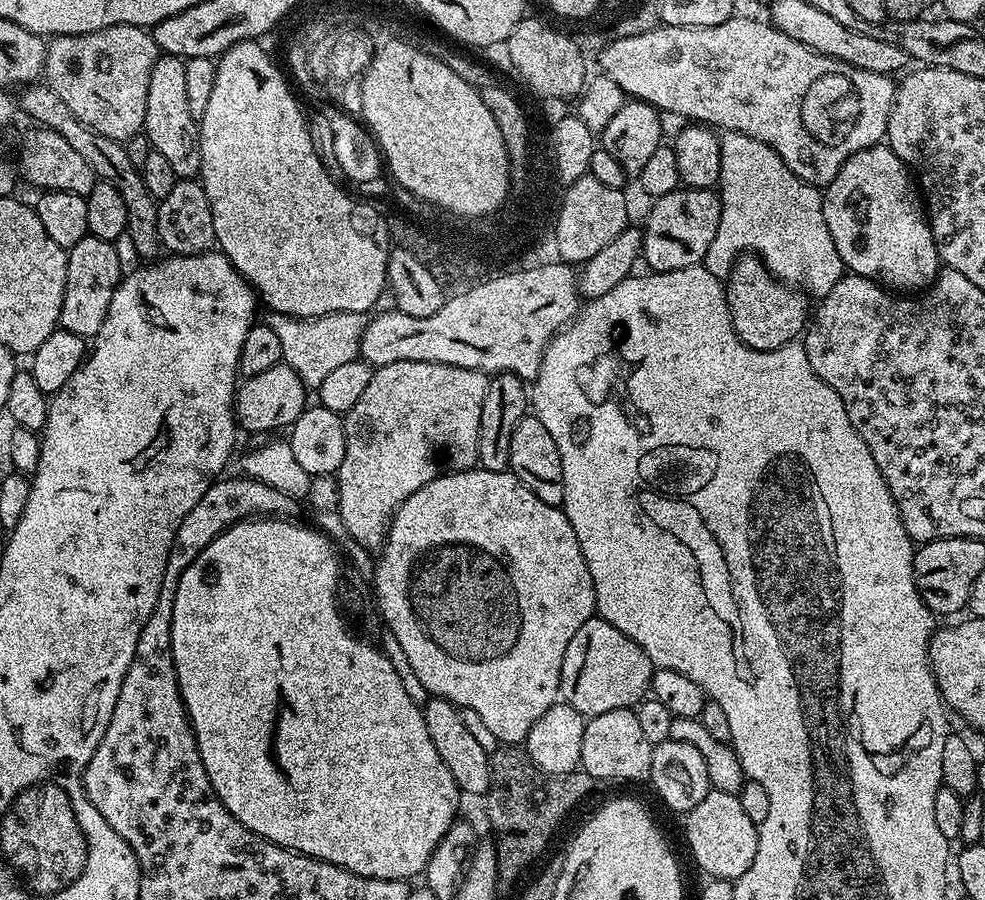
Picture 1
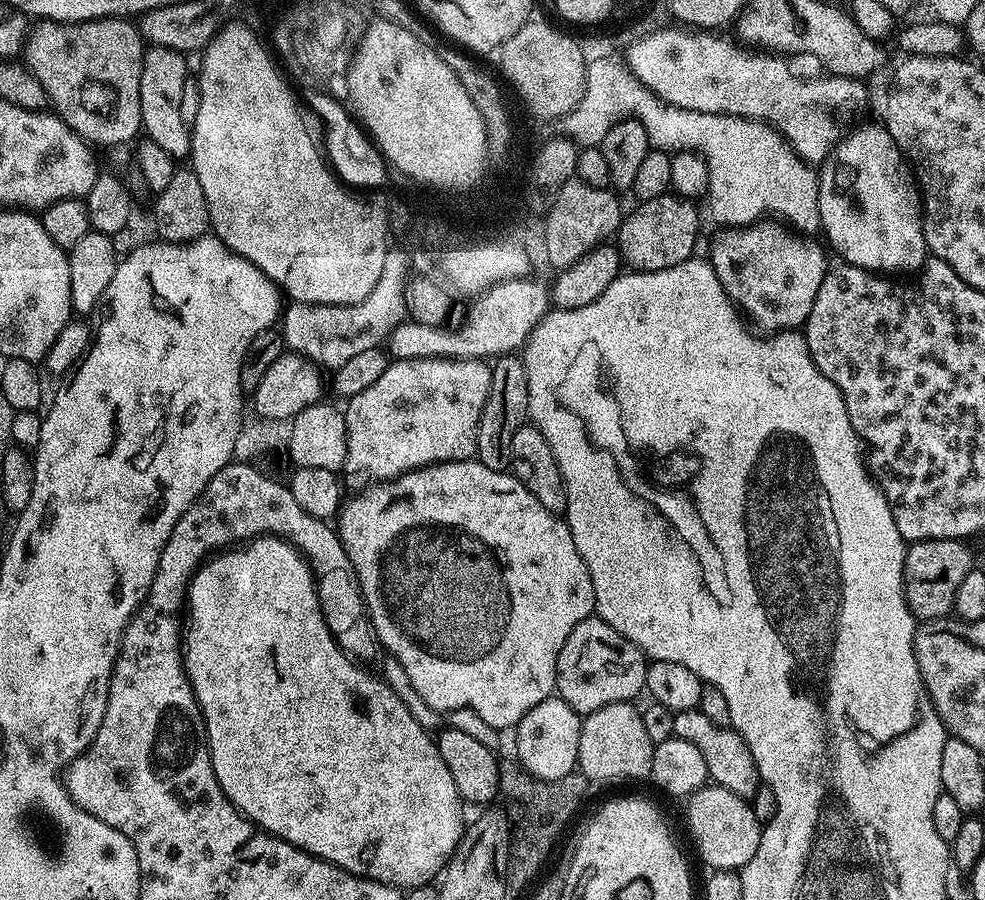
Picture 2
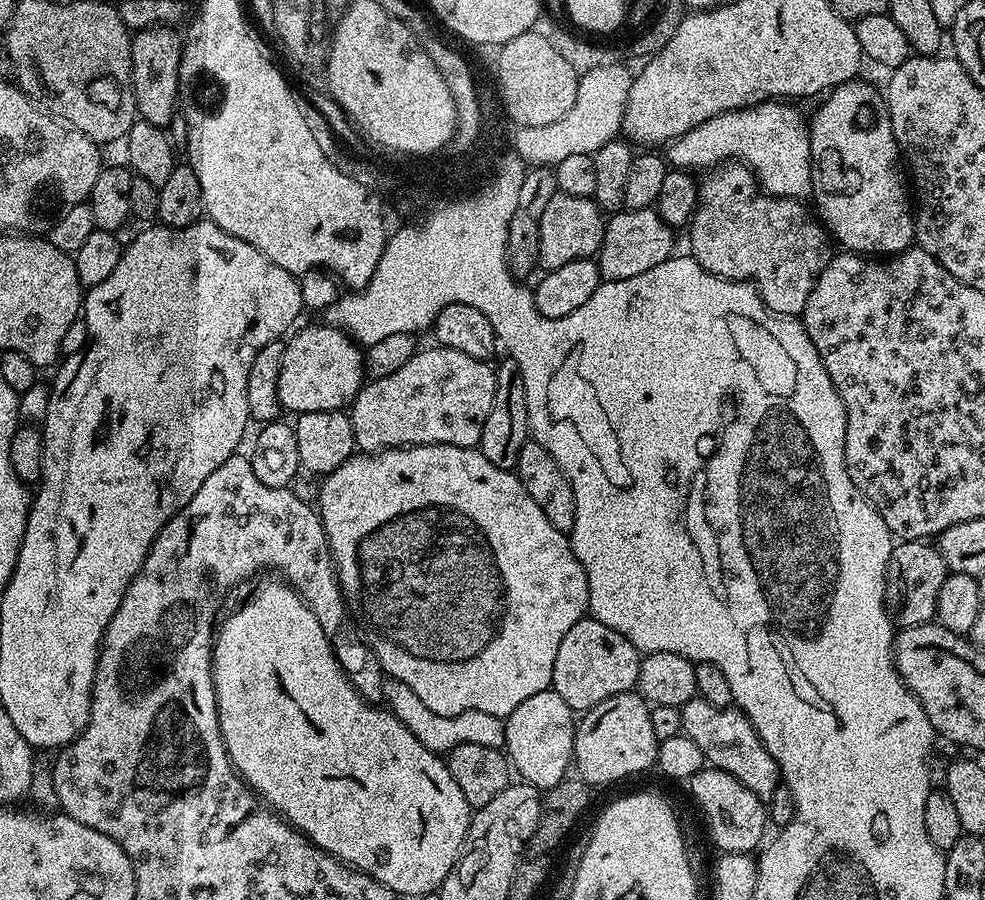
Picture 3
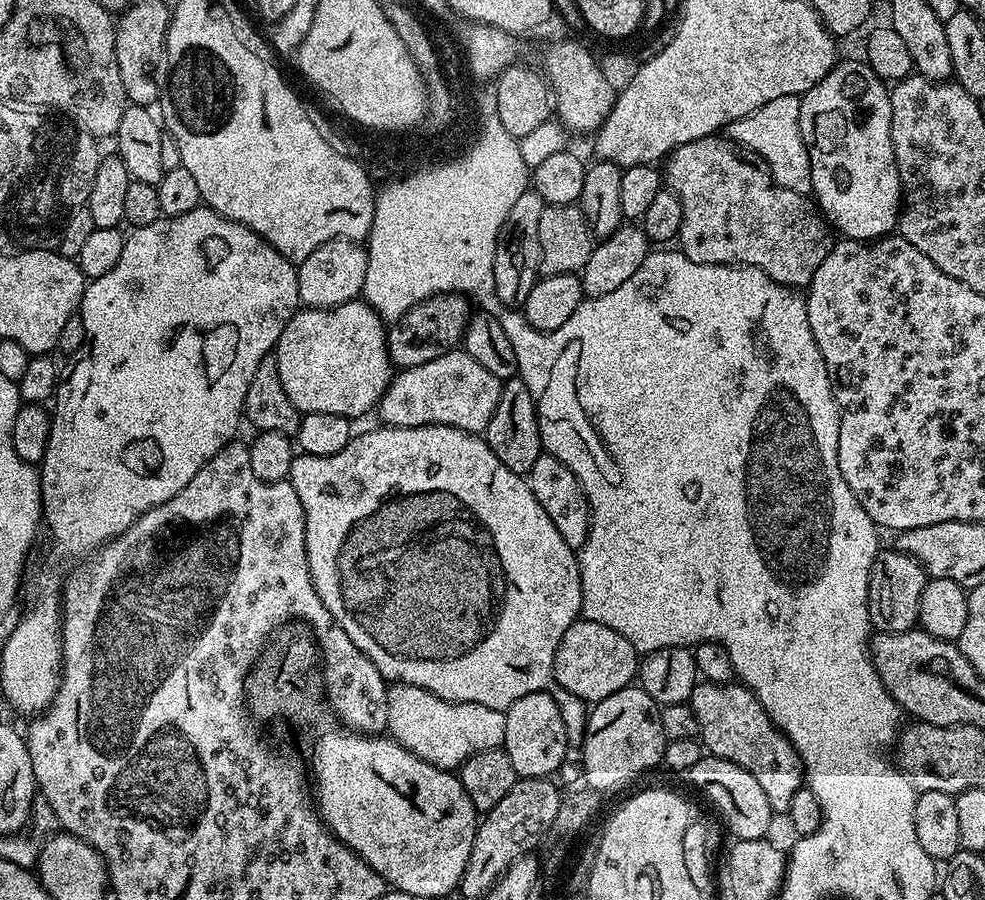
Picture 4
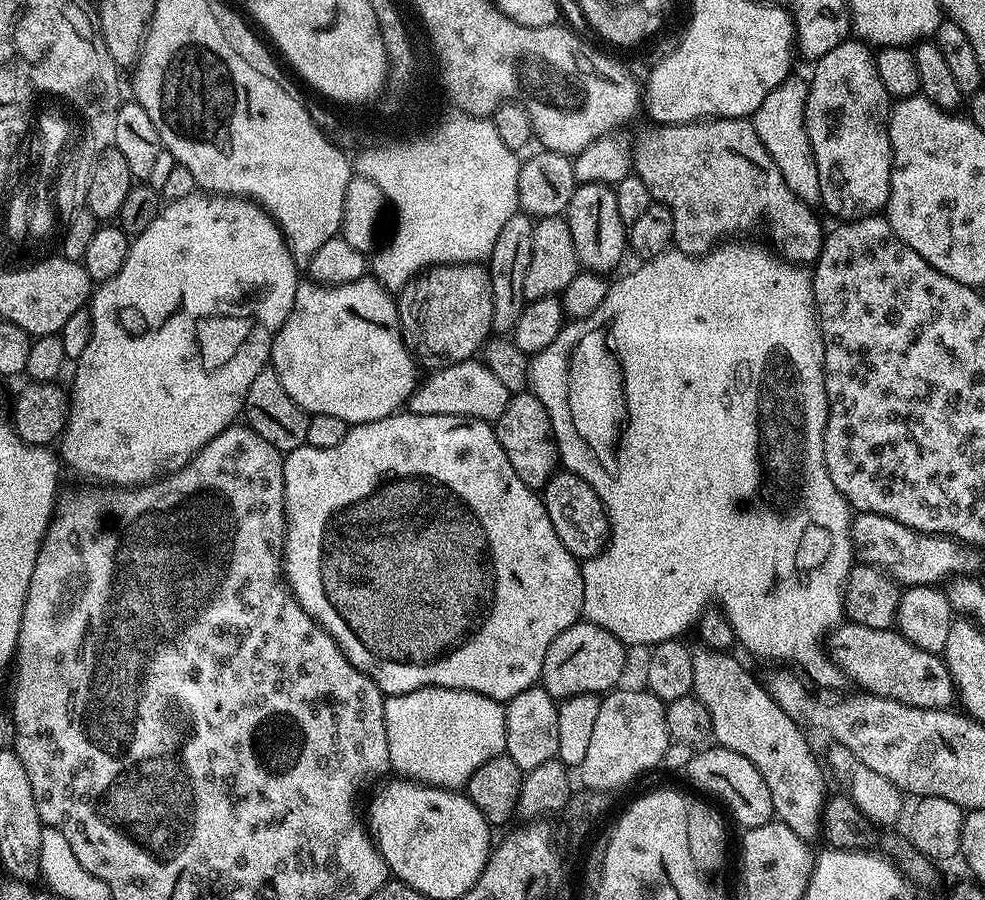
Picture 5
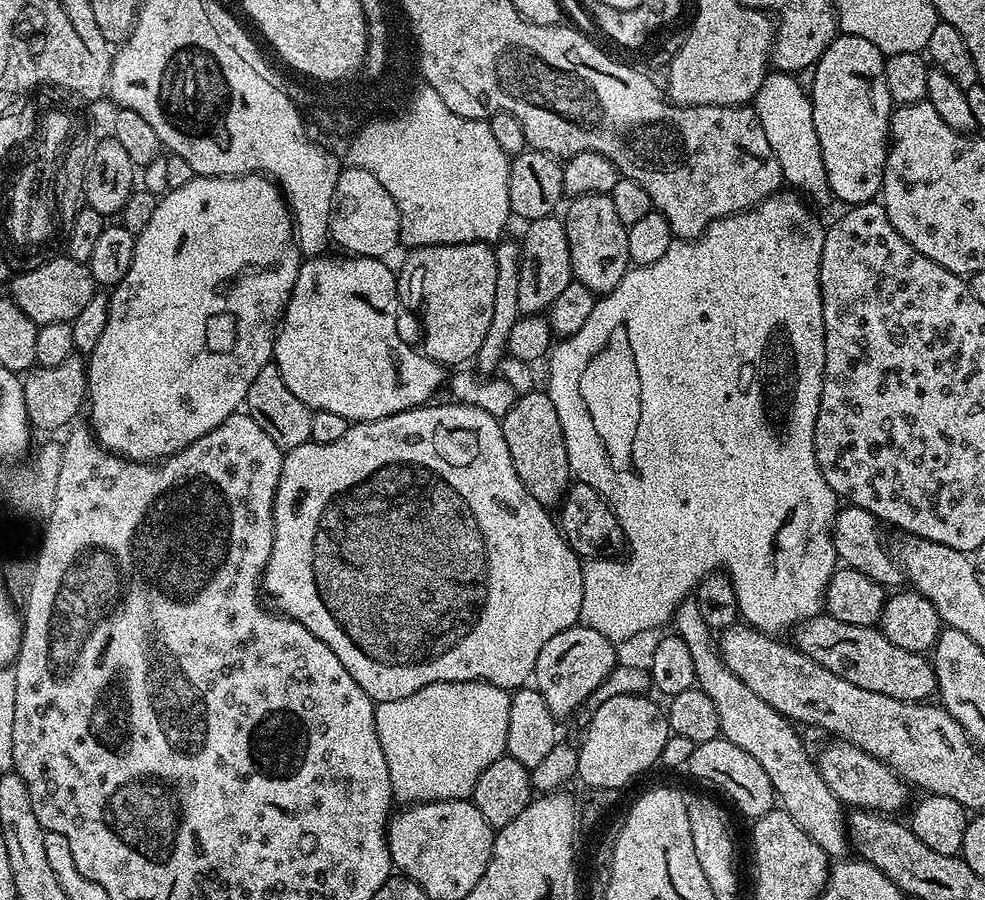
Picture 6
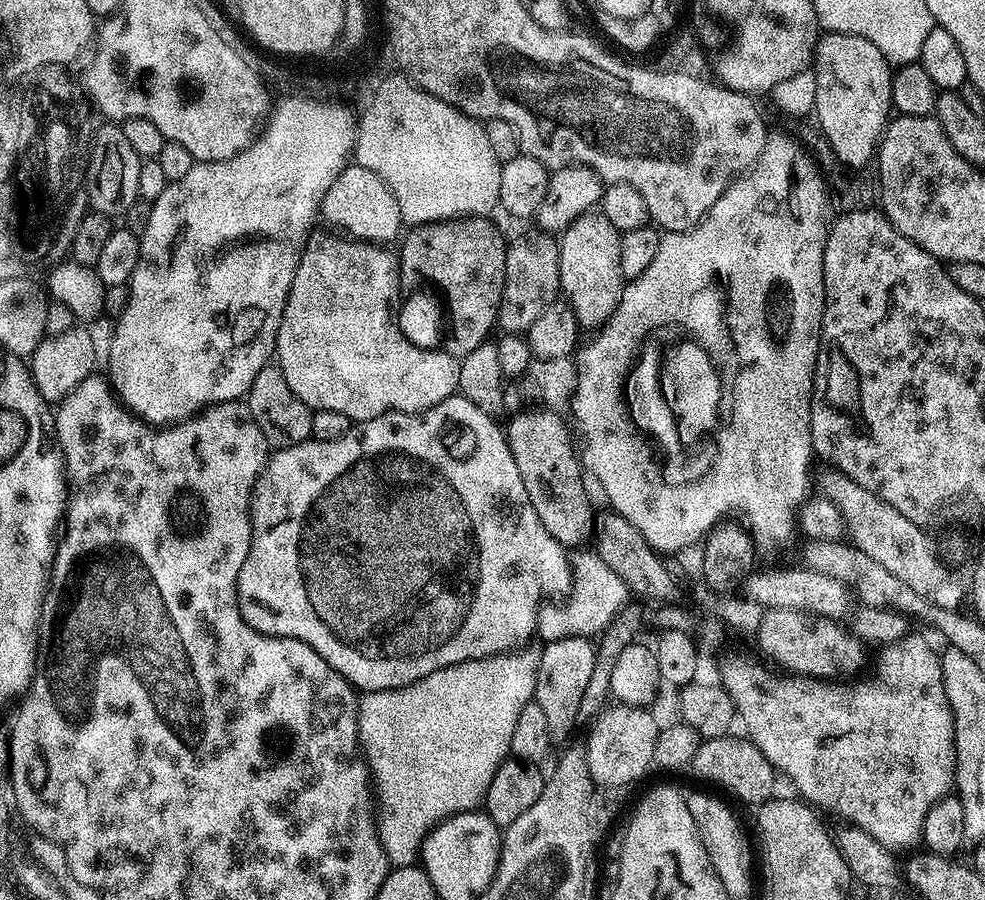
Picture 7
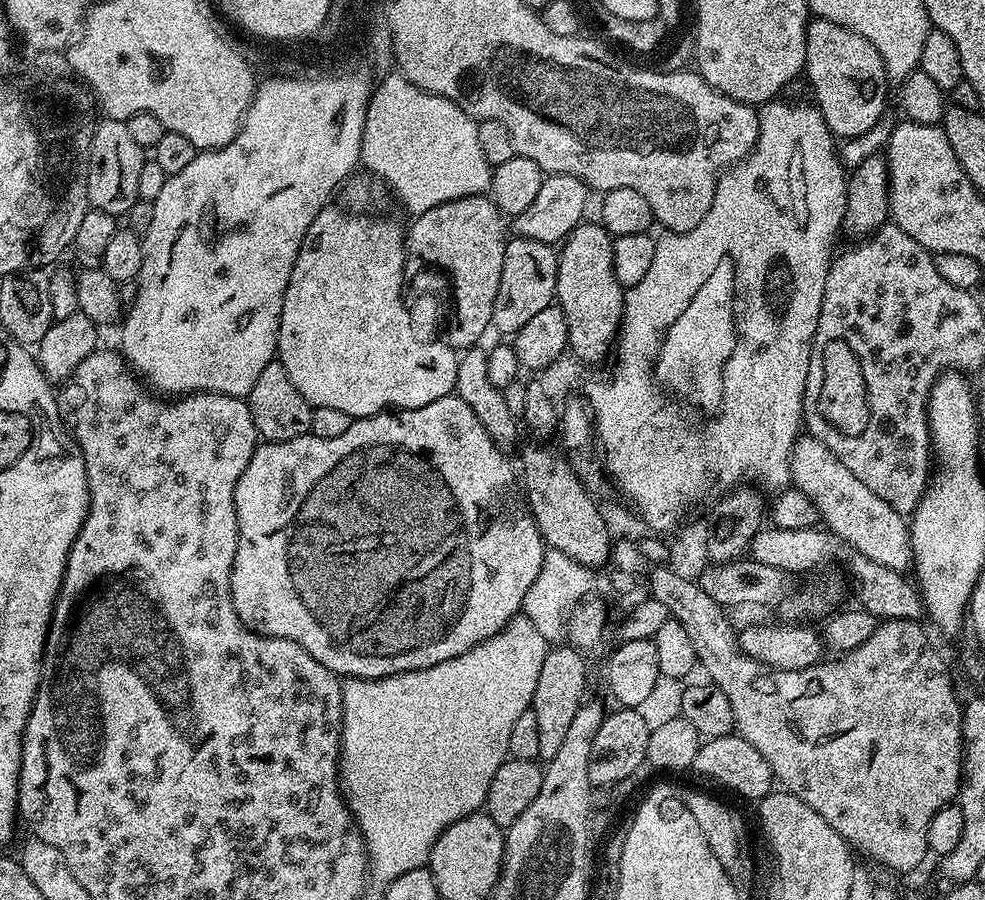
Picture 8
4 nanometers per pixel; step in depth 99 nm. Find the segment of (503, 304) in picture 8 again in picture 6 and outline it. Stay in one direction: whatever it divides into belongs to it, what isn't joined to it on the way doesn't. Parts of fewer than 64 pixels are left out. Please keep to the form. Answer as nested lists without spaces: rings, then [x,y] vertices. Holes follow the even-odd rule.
[[[553,214],[546,218],[527,221],[524,240],[520,244],[520,273],[518,274],[518,310],[521,314],[544,314],[548,307],[566,290],[568,284],[573,283],[572,263],[570,262],[570,242],[566,238],[563,219]]]

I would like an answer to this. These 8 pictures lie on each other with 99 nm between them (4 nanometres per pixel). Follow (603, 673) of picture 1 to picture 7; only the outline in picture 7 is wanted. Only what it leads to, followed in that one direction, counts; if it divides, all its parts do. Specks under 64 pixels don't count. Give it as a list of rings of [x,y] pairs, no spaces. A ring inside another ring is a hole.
[[[571,636],[547,641],[543,647],[539,649],[534,702],[542,706],[546,726],[550,726],[553,741],[560,742],[571,734],[572,727],[577,727],[578,705],[582,703],[582,694],[586,691],[590,673],[594,670],[596,644],[586,636]]]

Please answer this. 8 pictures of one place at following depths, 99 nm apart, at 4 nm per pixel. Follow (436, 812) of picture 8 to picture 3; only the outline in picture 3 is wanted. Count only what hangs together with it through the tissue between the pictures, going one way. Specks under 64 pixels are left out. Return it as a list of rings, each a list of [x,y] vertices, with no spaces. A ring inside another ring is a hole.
[[[391,678],[384,681],[384,699],[389,712],[393,712],[397,718],[422,742],[422,746],[429,748],[431,752],[437,754],[447,754],[452,748],[462,746],[463,743],[474,743],[479,746],[492,747],[496,749],[504,748],[504,720],[494,714],[485,714],[483,710],[466,710],[457,716],[443,716],[434,714],[410,686],[406,686],[401,680]]]

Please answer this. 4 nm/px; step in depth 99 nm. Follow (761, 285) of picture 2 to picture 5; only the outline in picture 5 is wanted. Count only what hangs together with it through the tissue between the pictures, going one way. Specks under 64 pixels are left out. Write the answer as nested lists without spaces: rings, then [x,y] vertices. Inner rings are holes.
[[[738,116],[734,118],[705,118],[695,124],[660,126],[655,131],[656,133],[649,138],[648,144],[642,145],[638,150],[635,149],[634,172],[635,175],[642,178],[642,182],[646,182],[653,201],[666,205],[674,214],[674,238],[672,242],[675,251],[684,252],[687,256],[704,256],[707,252],[712,251],[713,248],[723,245],[729,238],[747,237],[744,236],[747,232],[756,232],[764,224],[764,232],[768,235],[769,240],[767,243],[771,245],[775,255],[779,256],[780,259],[788,261],[793,266],[808,266],[820,257],[820,248],[824,244],[826,235],[825,229],[820,229],[820,220],[812,213],[815,211],[810,205],[798,199],[794,194],[794,190],[790,190],[790,186],[786,186],[786,178],[782,178],[782,170],[778,170],[778,166],[774,166],[774,158],[770,158],[766,146],[762,146],[762,138],[758,138],[756,128],[752,125],[751,119]]]

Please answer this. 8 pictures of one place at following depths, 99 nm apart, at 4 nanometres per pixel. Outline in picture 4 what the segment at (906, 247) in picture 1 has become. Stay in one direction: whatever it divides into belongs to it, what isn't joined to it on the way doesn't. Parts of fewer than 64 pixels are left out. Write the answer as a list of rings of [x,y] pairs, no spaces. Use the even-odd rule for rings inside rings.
[[[841,59],[828,71],[826,78],[822,78],[800,97],[798,122],[802,130],[802,142],[806,142],[806,150],[810,154],[811,195],[825,221],[835,231],[837,228],[841,237],[849,240],[879,240],[882,236],[895,233],[900,218],[902,193],[890,138],[892,111],[889,85],[880,80],[863,59]]]

